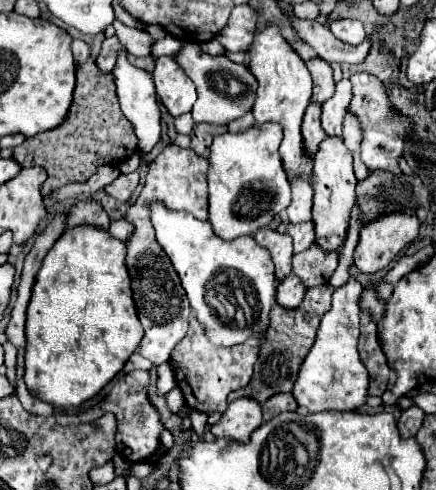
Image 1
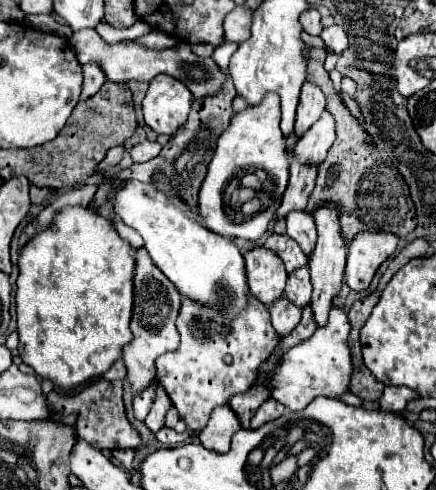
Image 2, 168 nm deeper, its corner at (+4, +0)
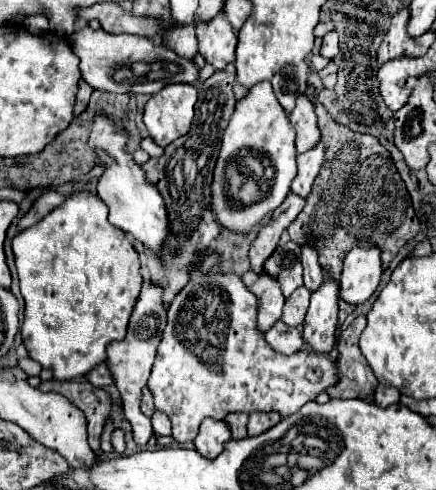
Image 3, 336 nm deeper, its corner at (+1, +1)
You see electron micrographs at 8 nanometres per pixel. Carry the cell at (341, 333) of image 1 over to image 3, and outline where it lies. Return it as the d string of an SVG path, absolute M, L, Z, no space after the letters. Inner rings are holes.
M196 273L174 297L168 307L168 325L162 345L158 347L148 387L154 395L156 409L170 417L172 437L176 441L194 441L198 427L206 417L224 419L232 411L278 411L282 417L288 417L338 381L338 363L330 353L314 353L310 345L304 345L304 349L292 355L276 353L266 343L264 333L256 323L258 299L234 273Z

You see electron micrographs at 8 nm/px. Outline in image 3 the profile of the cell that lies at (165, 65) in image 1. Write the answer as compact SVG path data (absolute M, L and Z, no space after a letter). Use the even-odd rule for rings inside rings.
M166 85L152 95L144 107L144 125L150 137L160 145L170 145L176 137L190 131L198 89L194 85Z

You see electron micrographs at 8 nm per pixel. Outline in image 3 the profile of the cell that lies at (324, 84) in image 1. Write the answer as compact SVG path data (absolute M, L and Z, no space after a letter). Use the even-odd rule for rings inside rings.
M306 95L298 97L296 107L290 113L290 123L296 129L296 151L298 153L304 153L314 143L318 143L318 137L320 137L318 117L314 111L314 103Z

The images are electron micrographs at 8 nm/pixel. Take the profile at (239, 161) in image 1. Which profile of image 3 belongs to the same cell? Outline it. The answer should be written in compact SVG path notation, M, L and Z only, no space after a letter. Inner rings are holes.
M270 81L254 85L254 89L236 103L234 115L222 137L212 181L212 213L222 227L232 233L248 235L286 199L290 183L296 177L294 137L296 133Z

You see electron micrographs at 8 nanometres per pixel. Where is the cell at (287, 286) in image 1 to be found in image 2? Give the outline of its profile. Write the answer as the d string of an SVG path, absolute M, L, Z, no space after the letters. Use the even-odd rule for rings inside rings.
M285 296L279 298L275 304L271 304L269 312L271 312L271 324L279 338L291 334L291 330L301 322L301 310L295 308L295 304L291 304Z

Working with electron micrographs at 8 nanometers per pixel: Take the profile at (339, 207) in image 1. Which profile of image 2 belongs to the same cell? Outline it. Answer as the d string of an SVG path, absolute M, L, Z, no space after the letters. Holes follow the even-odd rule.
M319 208L315 212L315 224L319 232L317 246L313 254L309 256L309 270L311 270L311 282L313 282L313 296L311 296L311 310L317 326L327 324L327 316L333 304L333 298L341 292L343 286L343 270L345 270L345 256L347 256L347 242L343 242L343 236L339 232L339 216L337 210L333 208Z

